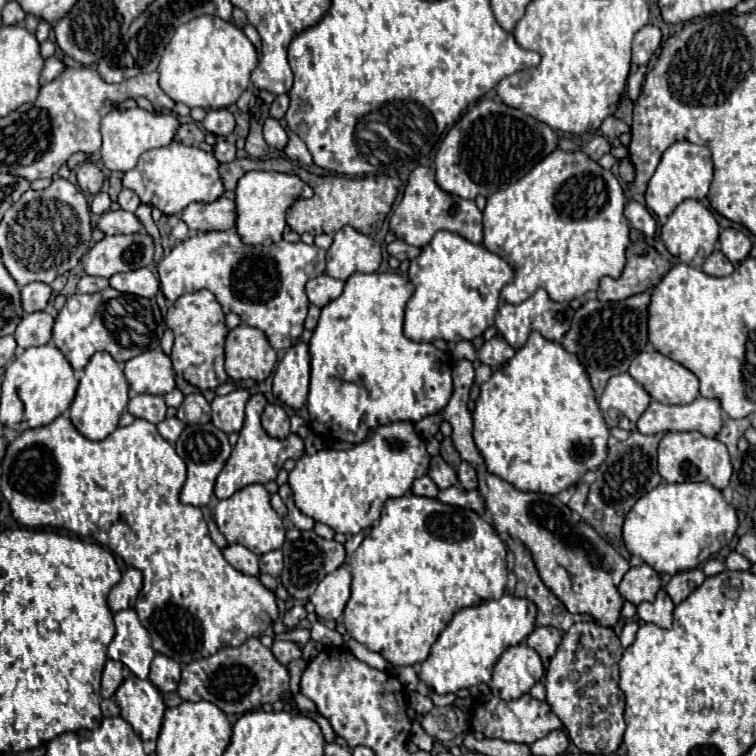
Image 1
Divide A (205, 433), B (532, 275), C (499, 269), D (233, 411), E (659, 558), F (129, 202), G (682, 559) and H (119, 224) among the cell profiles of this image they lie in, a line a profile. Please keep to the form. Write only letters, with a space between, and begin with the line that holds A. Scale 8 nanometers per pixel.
A
B
C
D
E G
F
H

